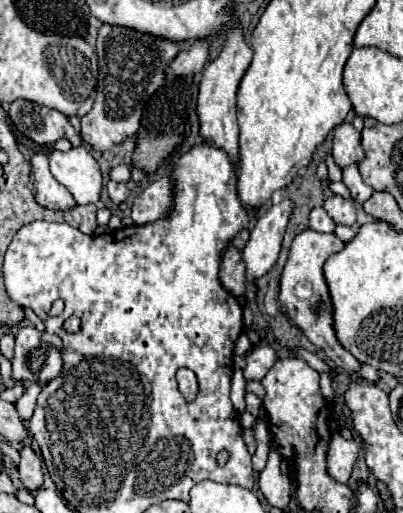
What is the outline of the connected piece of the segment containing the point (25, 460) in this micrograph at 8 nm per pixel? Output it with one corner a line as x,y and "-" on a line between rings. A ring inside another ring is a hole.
22,444
18,472
20,472
20,480
26,490
36,492
42,486
42,462
28,444

